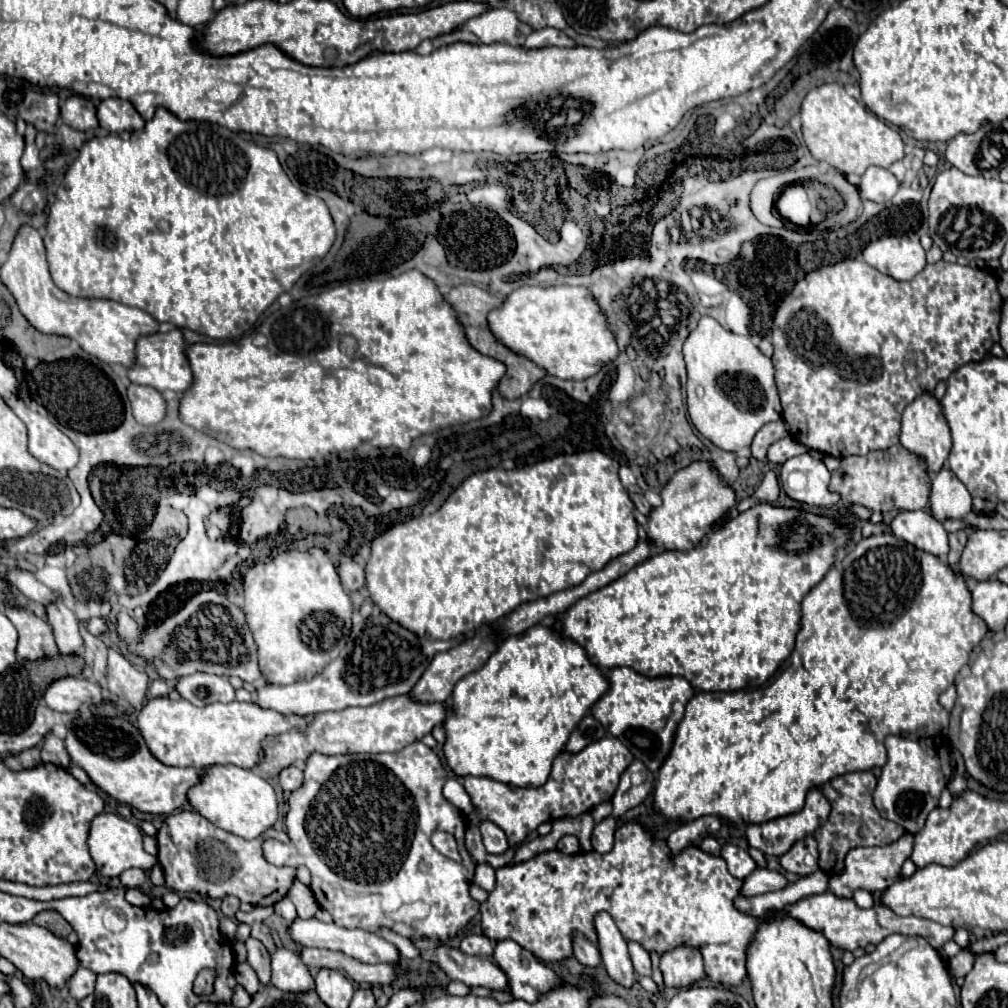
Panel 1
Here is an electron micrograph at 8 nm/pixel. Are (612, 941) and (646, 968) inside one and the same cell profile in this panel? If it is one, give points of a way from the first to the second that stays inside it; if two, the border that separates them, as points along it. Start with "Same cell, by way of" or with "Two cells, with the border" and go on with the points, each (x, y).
Two cells, with the border (627, 942), (628, 953), (630, 954), (630, 959), (632, 959), (634, 971), (636, 972), (636, 975), (638, 977)

